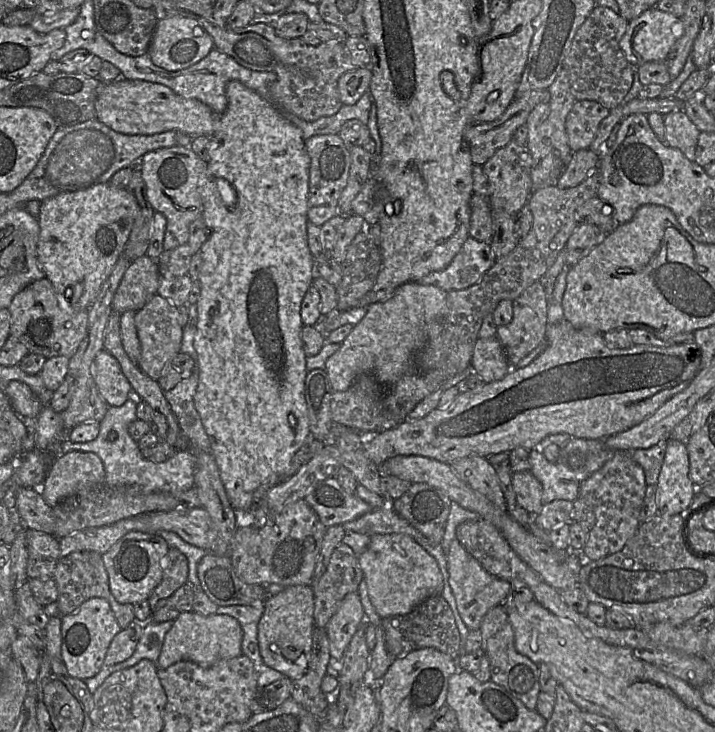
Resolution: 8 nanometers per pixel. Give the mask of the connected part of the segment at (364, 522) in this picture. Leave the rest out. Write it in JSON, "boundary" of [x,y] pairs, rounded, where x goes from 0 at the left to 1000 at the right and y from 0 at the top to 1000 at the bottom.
{"boundary":[[[547,693],[522,695],[492,712],[478,716],[483,725],[510,731],[562,728],[575,732],[610,765],[620,788],[620,805],[615,813],[628,825],[632,836],[641,836],[638,821],[628,799],[625,765],[617,743],[604,743],[589,727],[557,704]]]}

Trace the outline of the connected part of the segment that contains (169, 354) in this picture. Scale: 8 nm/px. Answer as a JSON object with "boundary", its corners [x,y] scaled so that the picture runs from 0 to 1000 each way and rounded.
{"boundary":[[[217,402],[211,410],[189,429],[189,445],[197,473],[194,503],[215,519],[222,519],[239,492],[253,481],[256,447],[252,426],[239,411]]]}

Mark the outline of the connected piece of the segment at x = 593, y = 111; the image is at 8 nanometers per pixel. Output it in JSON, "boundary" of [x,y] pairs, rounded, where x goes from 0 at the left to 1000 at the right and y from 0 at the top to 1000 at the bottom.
{"boundary":[[[834,138],[804,139],[792,163],[792,180],[801,208],[825,202],[841,167],[852,154],[850,148]]]}

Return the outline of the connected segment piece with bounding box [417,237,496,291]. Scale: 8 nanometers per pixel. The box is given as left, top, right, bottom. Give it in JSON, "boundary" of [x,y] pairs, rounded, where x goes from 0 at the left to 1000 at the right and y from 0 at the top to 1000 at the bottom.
{"boundary":[[[655,324],[622,367],[603,372],[583,387],[607,389],[622,398],[648,396],[666,388],[692,358],[684,331]]]}

